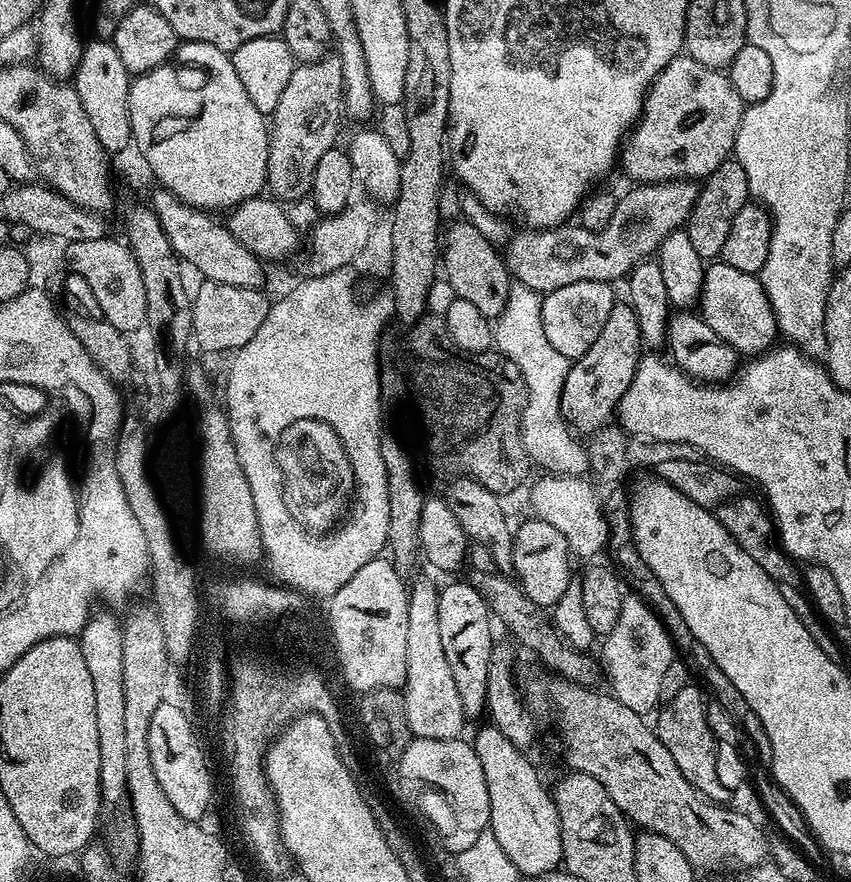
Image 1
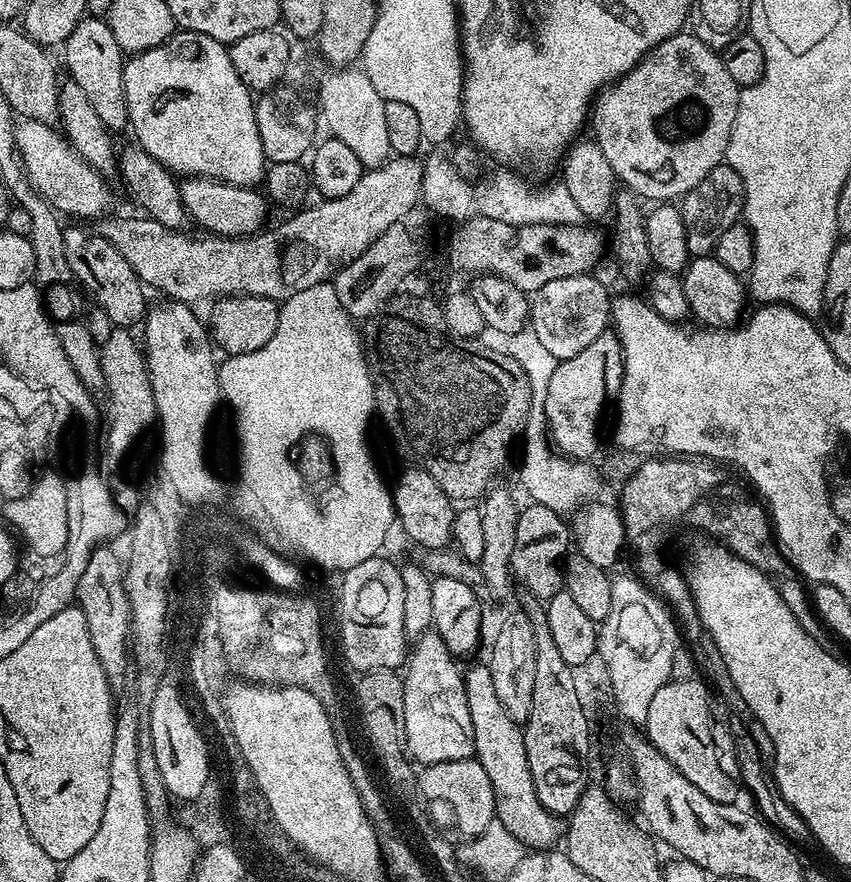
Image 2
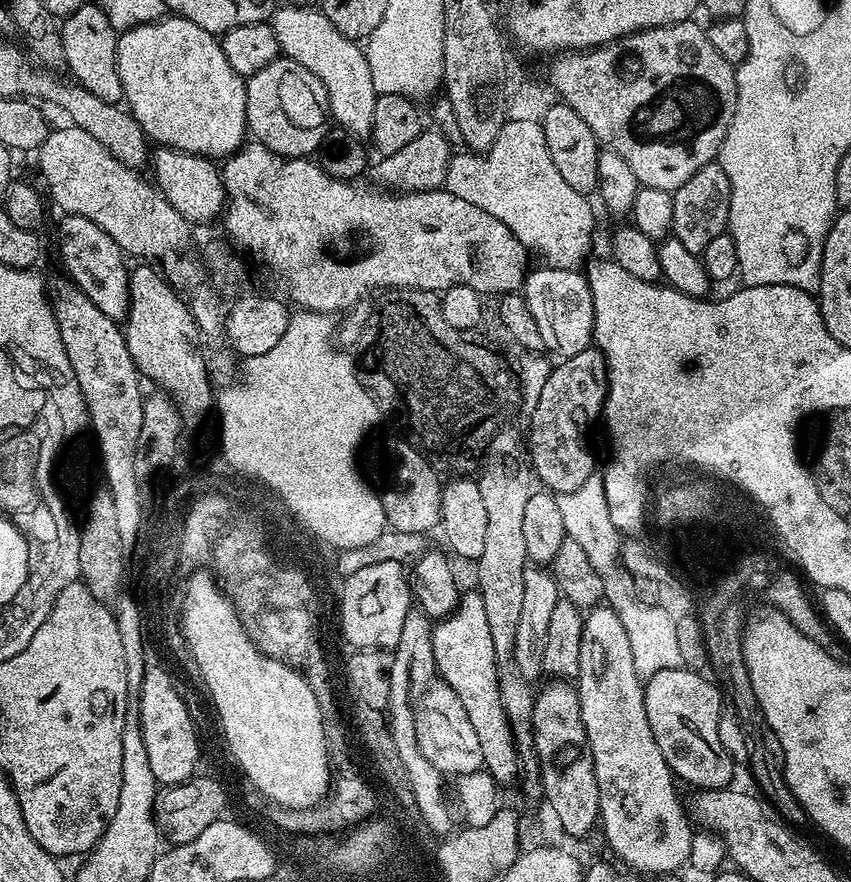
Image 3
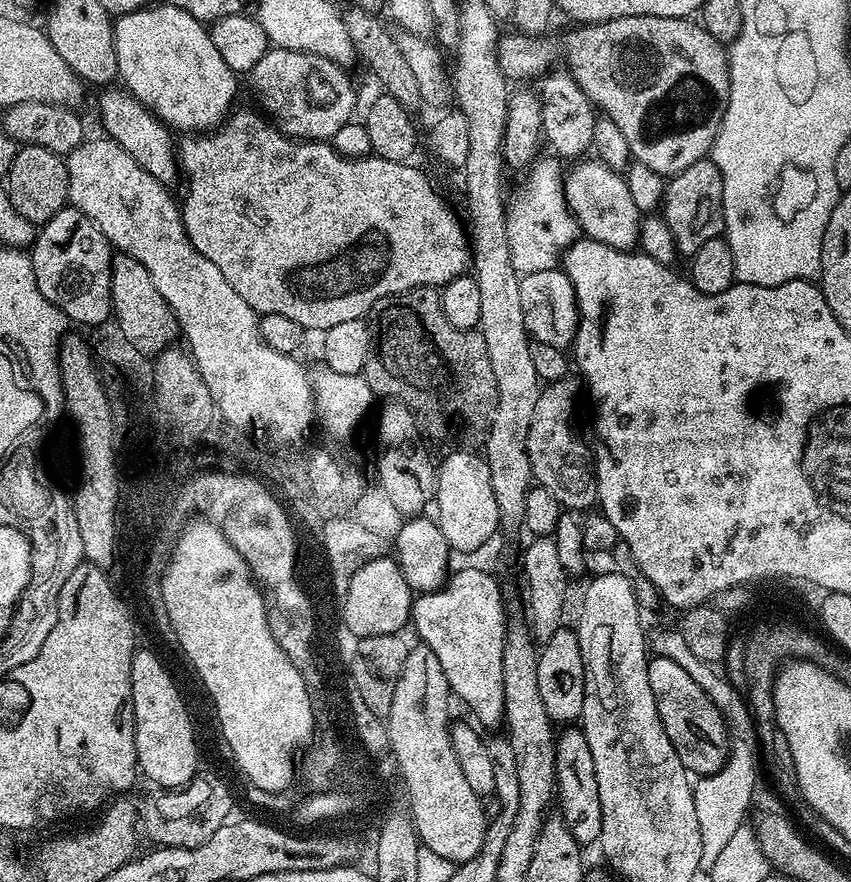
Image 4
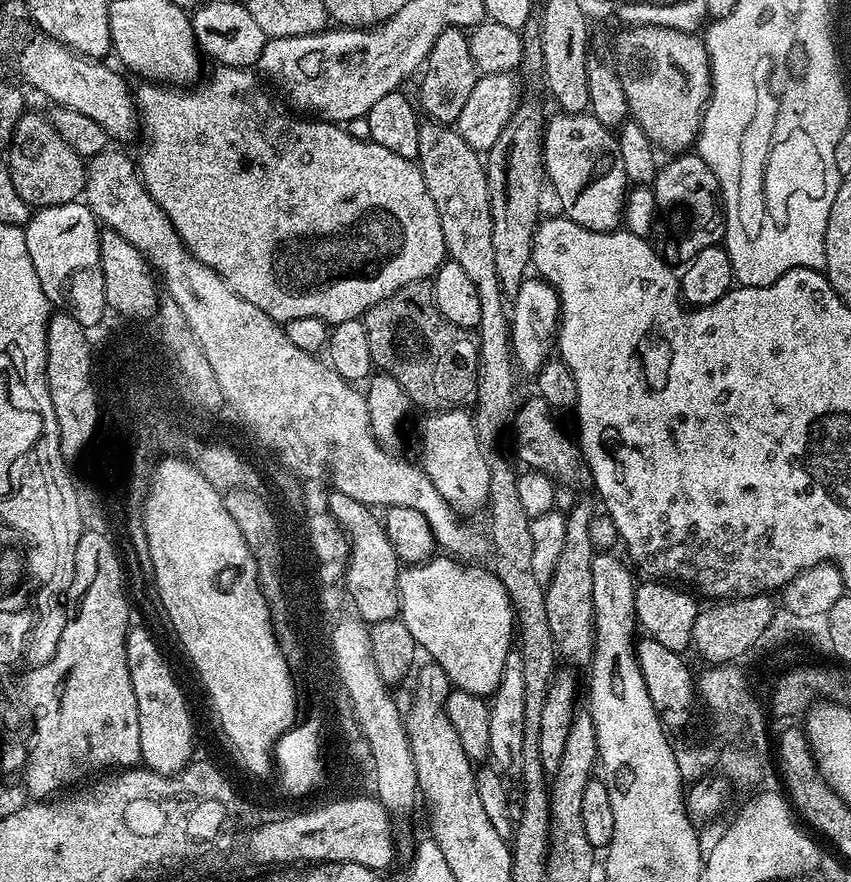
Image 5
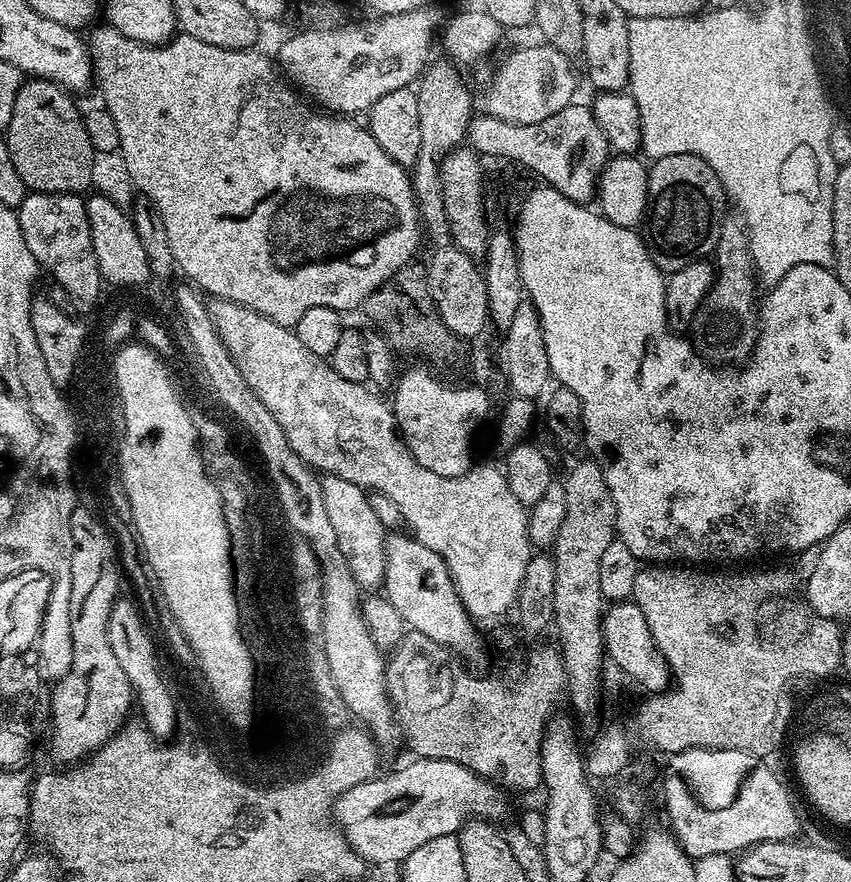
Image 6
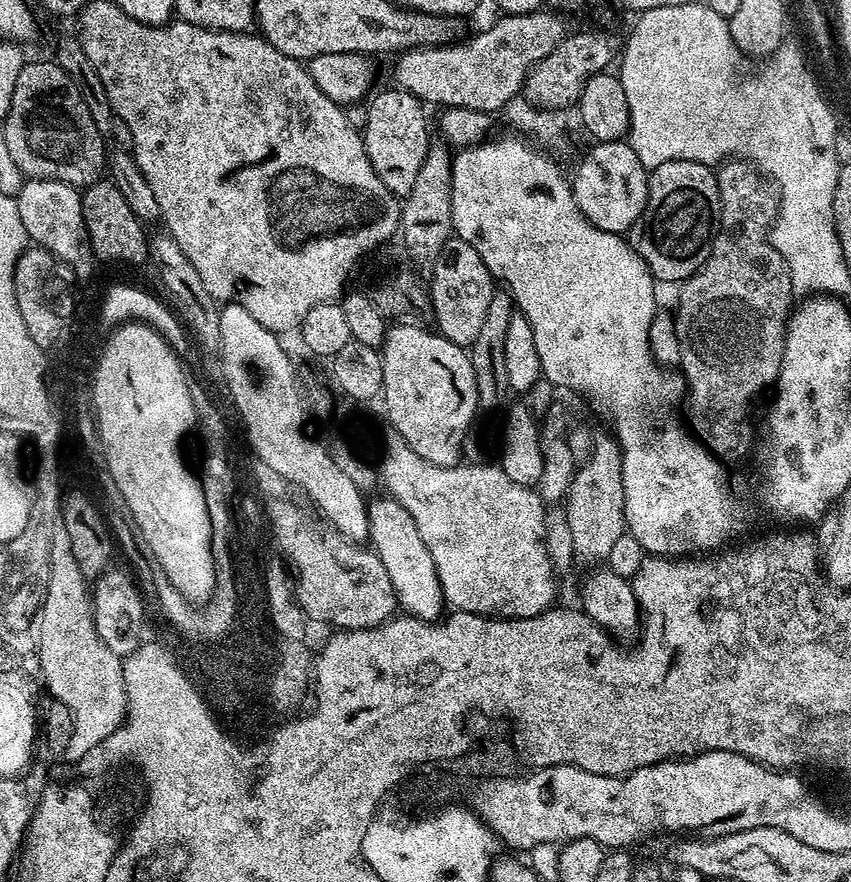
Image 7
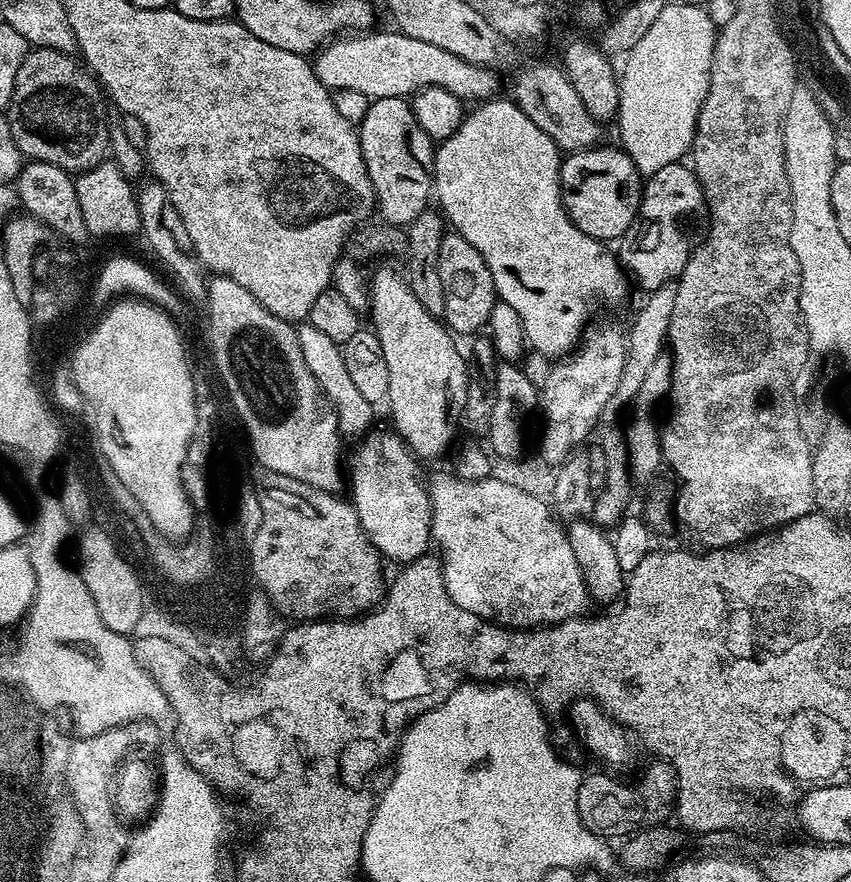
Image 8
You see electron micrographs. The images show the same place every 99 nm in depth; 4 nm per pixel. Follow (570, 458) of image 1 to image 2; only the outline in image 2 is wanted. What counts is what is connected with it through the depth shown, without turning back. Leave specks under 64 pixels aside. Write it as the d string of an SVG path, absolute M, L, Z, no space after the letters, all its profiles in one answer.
M530 330L516 333L507 337L507 355L514 358L522 370L526 370L526 378L530 382L532 391L532 405L528 420L524 424L522 445L524 444L524 457L520 460L520 480L528 491L528 500L534 504L550 506L550 510L561 514L575 513L581 506L587 505L592 496L600 488L600 476L596 473L595 463L587 460L569 460L554 447L546 422L546 388L550 386L550 378L554 375L557 360L546 346L542 346L538 334Z

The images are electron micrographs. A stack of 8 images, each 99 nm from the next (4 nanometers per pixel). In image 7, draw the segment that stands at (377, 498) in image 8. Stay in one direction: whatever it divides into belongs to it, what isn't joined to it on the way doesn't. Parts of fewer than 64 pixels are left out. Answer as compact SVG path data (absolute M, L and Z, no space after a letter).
M373 499L368 505L368 535L376 557L386 566L386 574L390 574L397 605L407 615L417 616L419 620L439 620L445 611L446 601L434 558L430 558L430 550L426 550L426 542L422 542L422 534L418 534L418 526L414 526L410 510L397 500L383 499Z

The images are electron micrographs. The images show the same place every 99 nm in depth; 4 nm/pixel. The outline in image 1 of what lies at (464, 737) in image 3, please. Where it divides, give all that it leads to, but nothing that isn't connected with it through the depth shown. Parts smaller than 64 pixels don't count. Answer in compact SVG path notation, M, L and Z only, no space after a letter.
M420 580L411 585L406 610L406 678L402 685L406 702L408 731L422 739L454 739L461 735L466 717L462 710L462 698L458 698L458 686L450 675L446 653L442 651L442 637L438 627L437 585Z

